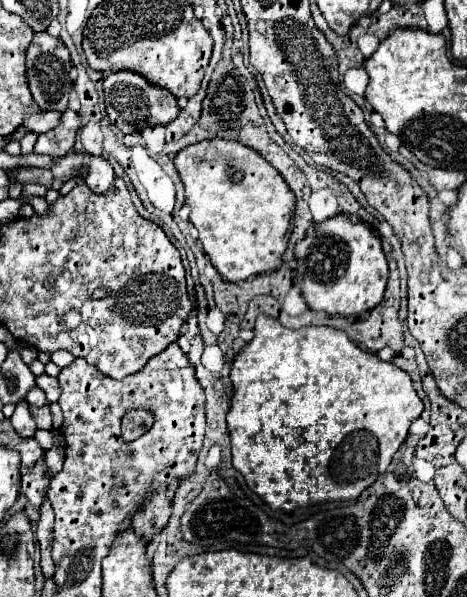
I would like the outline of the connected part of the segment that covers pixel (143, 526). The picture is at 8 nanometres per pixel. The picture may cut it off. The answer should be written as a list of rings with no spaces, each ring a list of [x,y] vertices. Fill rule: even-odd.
[[[159,488],[151,500],[145,500],[145,504],[135,512],[133,516],[133,530],[135,534],[151,542],[157,532],[161,532],[171,516],[171,500],[167,498],[167,488]]]

